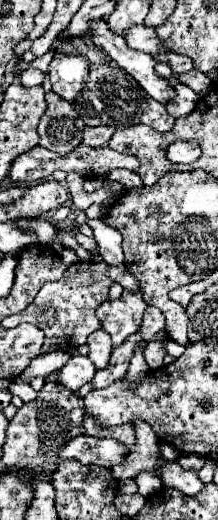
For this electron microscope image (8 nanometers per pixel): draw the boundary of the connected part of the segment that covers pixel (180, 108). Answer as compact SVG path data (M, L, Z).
M180 82L174 86L174 90L178 92L178 100L174 104L166 104L166 108L168 108L172 118L182 118L182 116L190 114L196 108L198 96L196 96L196 92L192 88L188 88L188 86L180 84Z

